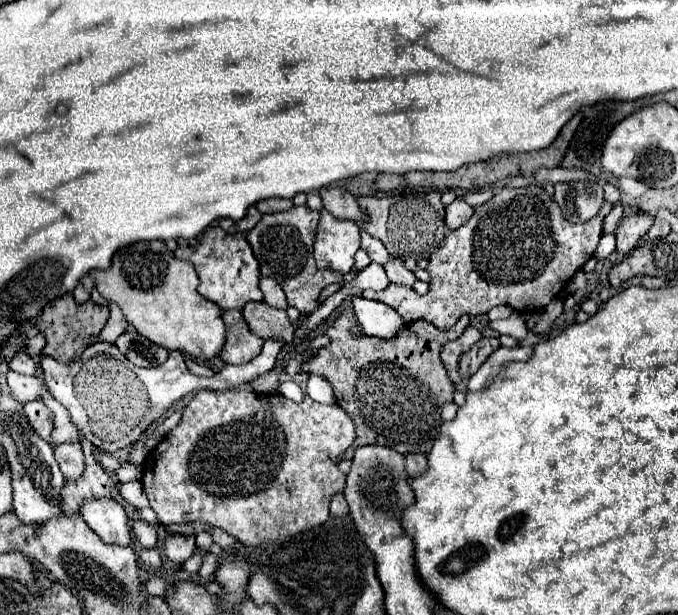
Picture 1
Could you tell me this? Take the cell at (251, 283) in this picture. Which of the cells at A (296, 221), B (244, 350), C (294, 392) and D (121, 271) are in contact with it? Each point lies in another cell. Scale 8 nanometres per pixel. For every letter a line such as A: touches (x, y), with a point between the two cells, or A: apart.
A: touches (253, 253)
B: touches (231, 308)
C: apart
D: touches (198, 280)

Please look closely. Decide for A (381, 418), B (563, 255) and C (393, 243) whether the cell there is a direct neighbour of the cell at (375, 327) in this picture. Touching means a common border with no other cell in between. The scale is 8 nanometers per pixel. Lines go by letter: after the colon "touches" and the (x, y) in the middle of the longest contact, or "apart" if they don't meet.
A: touches (383, 338)
B: touches (387, 305)
C: apart

